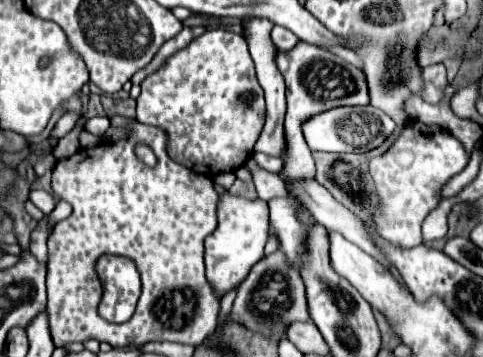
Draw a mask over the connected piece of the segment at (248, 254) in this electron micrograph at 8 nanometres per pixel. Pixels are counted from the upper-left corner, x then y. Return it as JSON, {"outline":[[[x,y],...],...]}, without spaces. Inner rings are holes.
{"outline":[[[228,201],[226,207],[216,209],[218,227],[206,239],[206,279],[218,297],[236,289],[248,275],[250,267],[264,257],[264,245],[268,239],[268,205],[256,201]]]}

